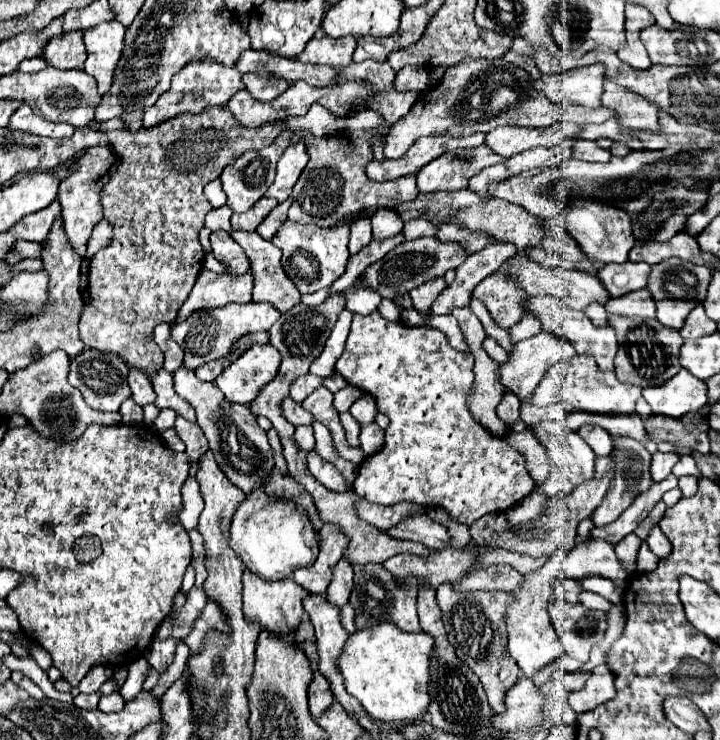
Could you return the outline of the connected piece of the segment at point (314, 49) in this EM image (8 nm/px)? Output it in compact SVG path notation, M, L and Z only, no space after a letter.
M315 36L303 54L299 54L299 62L309 64L327 64L327 66L347 66L353 60L357 40L353 36L343 38L327 38L327 36Z

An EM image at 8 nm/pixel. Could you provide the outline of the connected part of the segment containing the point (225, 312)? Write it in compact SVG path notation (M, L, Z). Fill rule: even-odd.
M257 302L229 304L229 306L213 308L213 310L197 310L185 322L175 326L175 330L171 330L171 338L185 352L183 366L187 364L185 368L197 370L199 366L225 356L241 336L249 332L267 332L275 324L275 320L279 320L279 316L281 312L275 310L271 304L257 304Z

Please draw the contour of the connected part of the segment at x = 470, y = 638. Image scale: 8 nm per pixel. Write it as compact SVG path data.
M441 584L437 588L437 604L443 614L447 638L451 642L451 646L457 650L459 660L463 664L467 664L479 676L479 680L487 692L489 704L497 714L503 714L507 710L505 694L519 680L519 666L511 658L511 654L507 652L507 624L505 624L505 620L507 620L507 606L513 602L515 602L515 596L511 592L467 592L467 594L463 594L457 588L453 590L451 584Z

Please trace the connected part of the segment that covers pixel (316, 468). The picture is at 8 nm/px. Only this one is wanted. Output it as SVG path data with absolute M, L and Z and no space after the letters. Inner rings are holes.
M311 450L307 454L307 464L309 464L309 472L315 476L317 482L321 482L325 488L333 490L333 492L347 492L347 480L343 478L343 474L335 468L333 462L323 460L317 450Z

